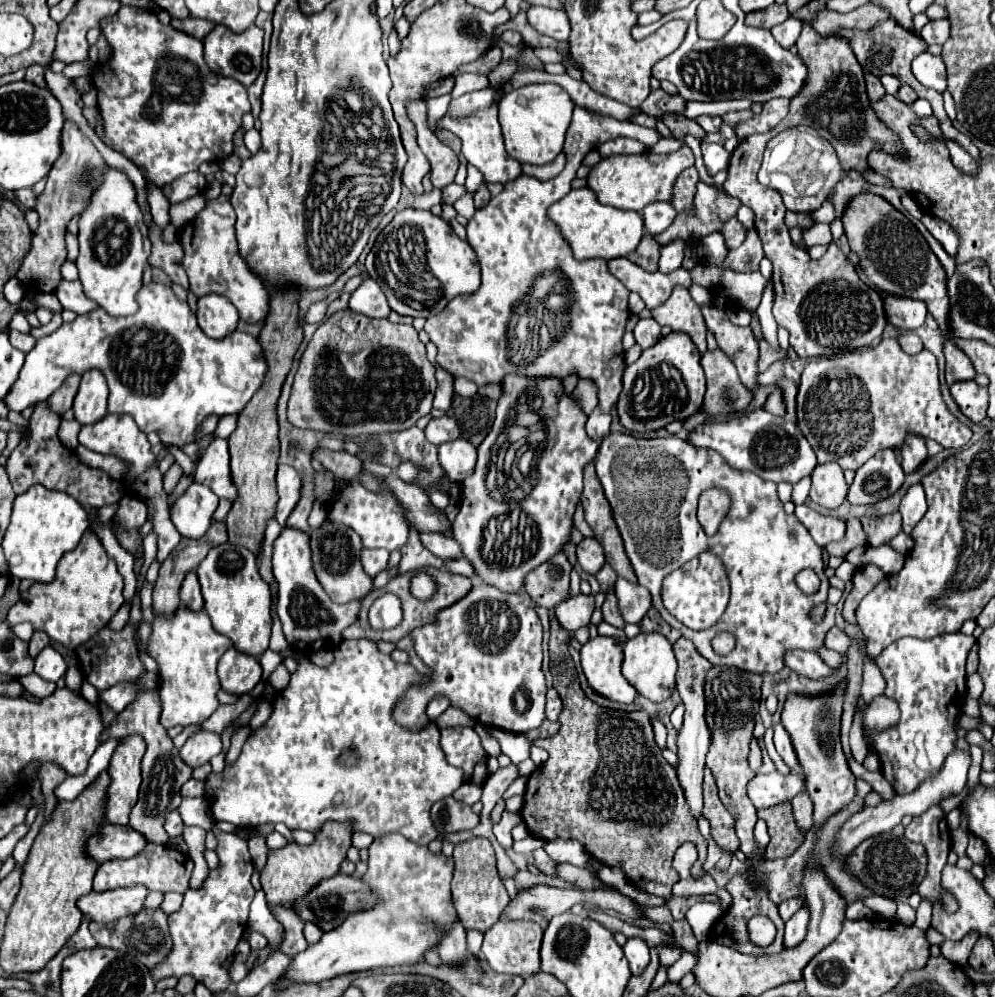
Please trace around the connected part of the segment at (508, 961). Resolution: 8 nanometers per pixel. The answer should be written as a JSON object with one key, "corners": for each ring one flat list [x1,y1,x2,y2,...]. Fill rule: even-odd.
{"corners":[[499,921,495,923,489,931,485,931,485,939,483,939,483,955,487,957,489,965,497,971,497,973,509,973,509,975,535,975,537,971,541,971,541,963,539,963,539,947,541,947,541,937,543,937,543,929,537,923,527,923,527,921]]}

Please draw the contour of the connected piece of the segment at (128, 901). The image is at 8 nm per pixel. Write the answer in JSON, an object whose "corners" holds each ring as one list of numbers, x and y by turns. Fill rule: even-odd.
{"corners":[[121,887,115,891,91,891,89,895,77,901,83,917,95,923,113,923,121,917,135,915,143,909,143,901,147,897,145,887]]}

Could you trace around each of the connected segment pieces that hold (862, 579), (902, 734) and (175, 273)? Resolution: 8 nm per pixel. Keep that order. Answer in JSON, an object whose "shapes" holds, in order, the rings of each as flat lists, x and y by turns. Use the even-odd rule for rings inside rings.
{"shapes":[[[865,565,865,567,859,567,859,569,855,571,855,575,853,575,853,589,849,591,849,595,847,595,847,599,845,599,845,605,843,605,843,617,845,617,849,623,857,625,857,621,855,621,855,609,857,609,859,601,861,601,883,577,885,577,883,571,881,571,879,567,875,567,875,565]],[[945,633,935,639,911,639,903,637,889,645,877,659,877,667,887,683,885,697,897,701,899,705,899,721,883,731,869,731,865,737,875,747,879,759,881,759,881,773,883,777,893,785,893,789,899,795,913,793,927,777,933,777,941,771,945,757,955,751,957,741,957,729,959,729,959,717,961,717,961,701,959,701,959,687,965,687,965,659,969,649,973,647,977,639,971,635,959,633]],[[155,223,149,225,149,239,151,239,151,245,153,245,149,263,151,263,153,267,161,267,161,269,171,277,171,281,183,285,183,289,189,289,187,273,185,273,185,269,181,267,183,247,181,247,181,243,165,243,165,241,161,239,161,233,163,233,163,231,161,231]]]}

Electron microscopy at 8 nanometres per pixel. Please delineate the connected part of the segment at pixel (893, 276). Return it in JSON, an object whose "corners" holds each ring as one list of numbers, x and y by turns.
{"corners":[[873,193,853,195,845,205,841,221,851,251,859,257,865,281,889,295,925,301,931,315,937,319,939,329,947,331,947,277,919,229,891,203]]}

